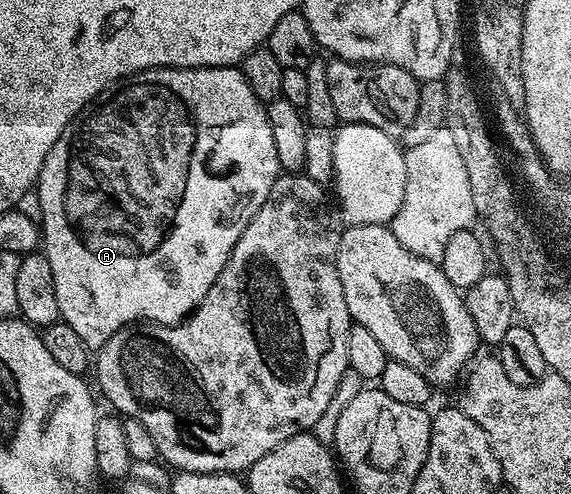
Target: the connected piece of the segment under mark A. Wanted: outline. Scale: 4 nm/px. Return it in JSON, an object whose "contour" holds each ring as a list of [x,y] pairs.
{"contour":[[[162,66],[156,70],[140,70],[139,73],[130,75],[122,84],[116,84],[104,90],[98,98],[84,106],[82,112],[73,119],[70,126],[65,128],[65,132],[61,132],[61,140],[57,140],[57,144],[53,144],[49,156],[45,156],[45,164],[41,168],[37,183],[40,214],[38,214],[38,217],[41,219],[42,231],[41,253],[49,260],[49,268],[53,268],[53,288],[57,292],[57,308],[59,309],[60,319],[65,324],[69,324],[69,328],[73,328],[73,332],[77,332],[77,336],[81,336],[81,340],[88,348],[98,348],[104,346],[122,326],[132,324],[175,326],[183,319],[189,318],[191,313],[203,303],[209,288],[213,288],[213,284],[217,280],[221,268],[225,268],[237,240],[241,240],[249,220],[253,220],[253,216],[257,216],[257,208],[261,208],[261,204],[265,204],[265,200],[269,196],[269,188],[273,188],[273,184],[280,173],[277,147],[273,144],[273,128],[269,128],[269,120],[267,119],[267,107],[260,102],[259,97],[253,92],[253,88],[249,88],[249,80],[245,80],[239,66],[218,66],[217,68],[165,68]]]}

